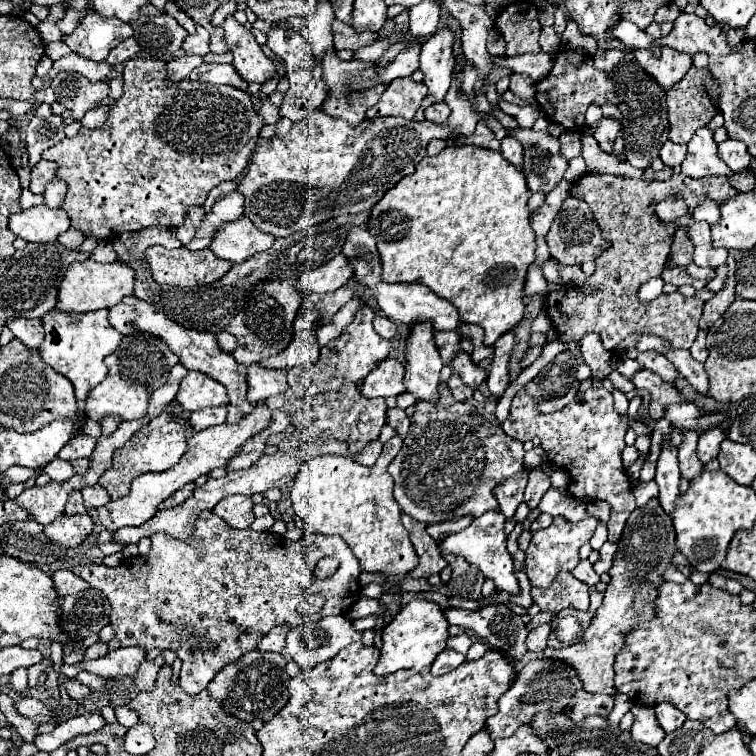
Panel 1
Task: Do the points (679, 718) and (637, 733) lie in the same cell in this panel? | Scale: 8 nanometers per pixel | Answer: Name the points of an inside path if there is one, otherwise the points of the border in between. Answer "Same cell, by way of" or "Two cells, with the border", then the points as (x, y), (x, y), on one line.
Two cells, with the border (655, 707), (658, 723), (667, 734)

